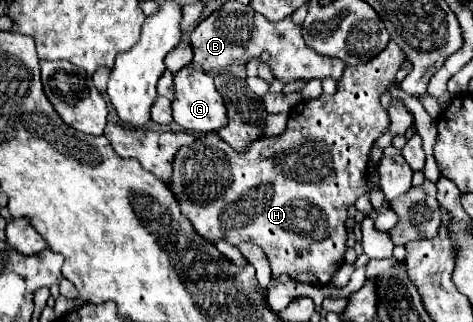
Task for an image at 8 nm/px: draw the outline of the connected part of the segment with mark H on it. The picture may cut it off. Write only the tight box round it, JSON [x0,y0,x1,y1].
[167,40,407,286]

